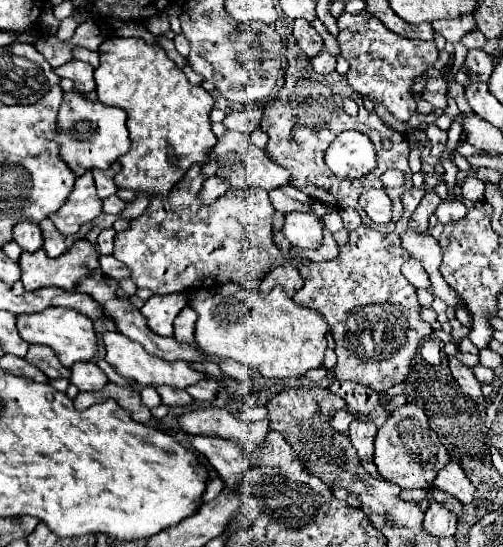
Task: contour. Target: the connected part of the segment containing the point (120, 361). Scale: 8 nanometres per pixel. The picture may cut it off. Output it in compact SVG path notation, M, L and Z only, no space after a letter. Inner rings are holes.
M103 332L103 344L105 344L105 360L115 368L117 374L129 378L129 380L135 380L143 386L155 386L155 384L169 384L169 386L175 386L175 388L187 388L189 384L195 384L199 380L203 380L205 376L201 376L201 372L193 370L187 362L169 362L169 360L163 360L163 358L157 358L149 352L145 352L145 348L117 332Z

